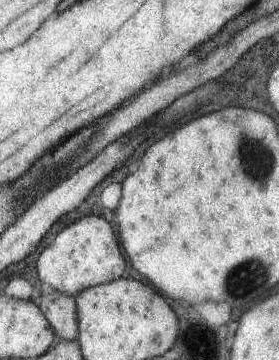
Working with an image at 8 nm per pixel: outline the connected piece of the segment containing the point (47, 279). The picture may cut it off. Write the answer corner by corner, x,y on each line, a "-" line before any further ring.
102,215
83,216
61,230
53,244
43,250
37,260
39,279
44,285
62,294
75,297
87,288
109,283
126,275
127,262
123,255
111,224

